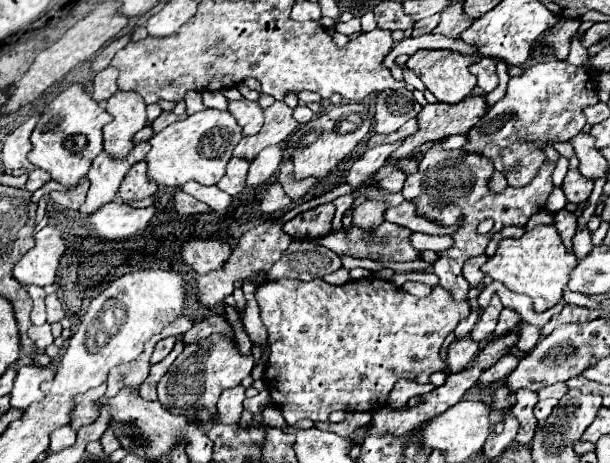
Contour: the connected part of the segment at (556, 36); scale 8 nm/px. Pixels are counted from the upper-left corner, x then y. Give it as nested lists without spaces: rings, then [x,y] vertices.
[[[562,18],[562,20],[558,20],[558,24],[552,26],[552,32],[550,30],[544,32],[542,40],[544,40],[544,44],[554,46],[554,50],[556,50],[554,56],[558,60],[566,60],[566,56],[570,52],[570,40],[578,32],[578,26],[580,26],[580,20],[576,20],[576,18],[566,20],[566,18]]]

